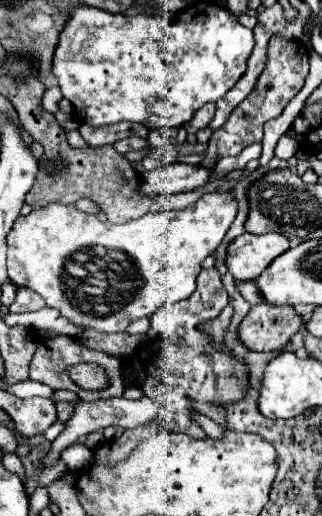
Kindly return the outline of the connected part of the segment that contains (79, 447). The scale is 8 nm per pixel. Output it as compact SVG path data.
M75 442L75 444L67 446L67 448L61 452L61 460L65 462L65 466L67 466L71 472L81 472L83 468L87 468L87 466L93 462L93 450L87 448L87 446L81 444L81 442Z

